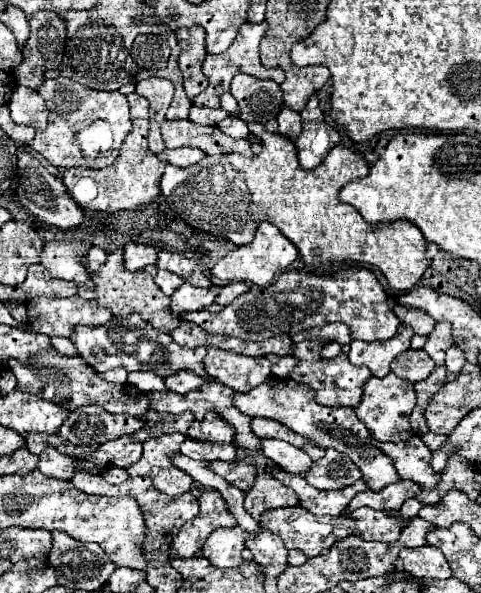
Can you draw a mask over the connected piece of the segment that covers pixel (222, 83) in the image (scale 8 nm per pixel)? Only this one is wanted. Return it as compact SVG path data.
M244 22L244 26L240 26L234 42L230 44L230 48L222 54L208 54L204 64L202 64L202 72L204 76L208 78L208 88L201 92L196 98L194 98L194 104L196 106L206 106L206 108L220 108L220 94L226 92L230 88L230 82L234 78L236 72L244 72L244 74L250 74L254 78L262 78L262 80L276 80L278 84L284 82L284 72L280 68L264 68L258 60L258 44L260 44L260 32L266 32L268 24L266 22L260 22L260 24L250 24L250 22Z

